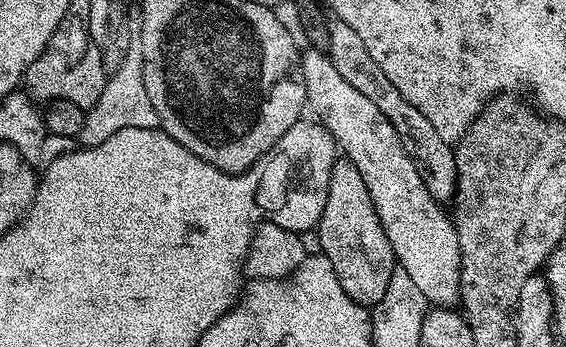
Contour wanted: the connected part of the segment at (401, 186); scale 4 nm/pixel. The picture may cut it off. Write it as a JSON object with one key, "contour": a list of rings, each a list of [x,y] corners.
{"contour":[[[308,48],[301,57],[301,75],[310,112],[316,113],[312,114],[327,128],[338,152],[357,167],[365,187],[369,187],[369,199],[373,199],[385,239],[393,247],[396,266],[412,277],[432,306],[454,306],[461,283],[461,243],[455,222],[441,202],[426,190],[392,124],[372,100],[344,80],[326,52]]]}

